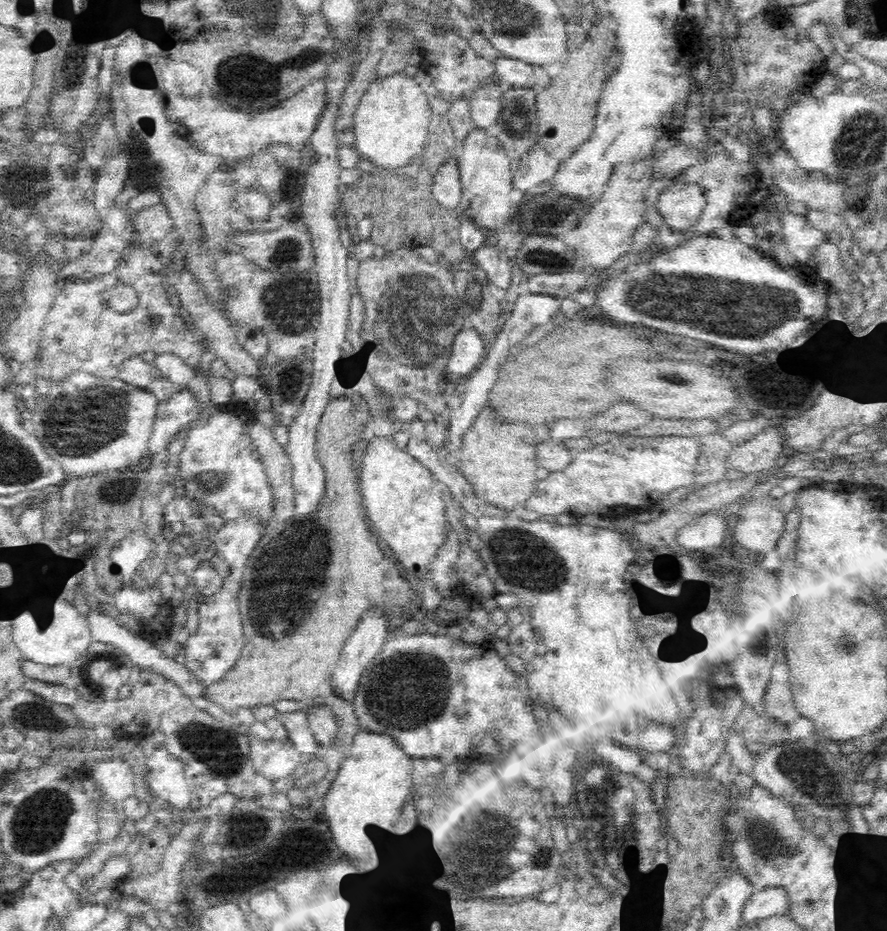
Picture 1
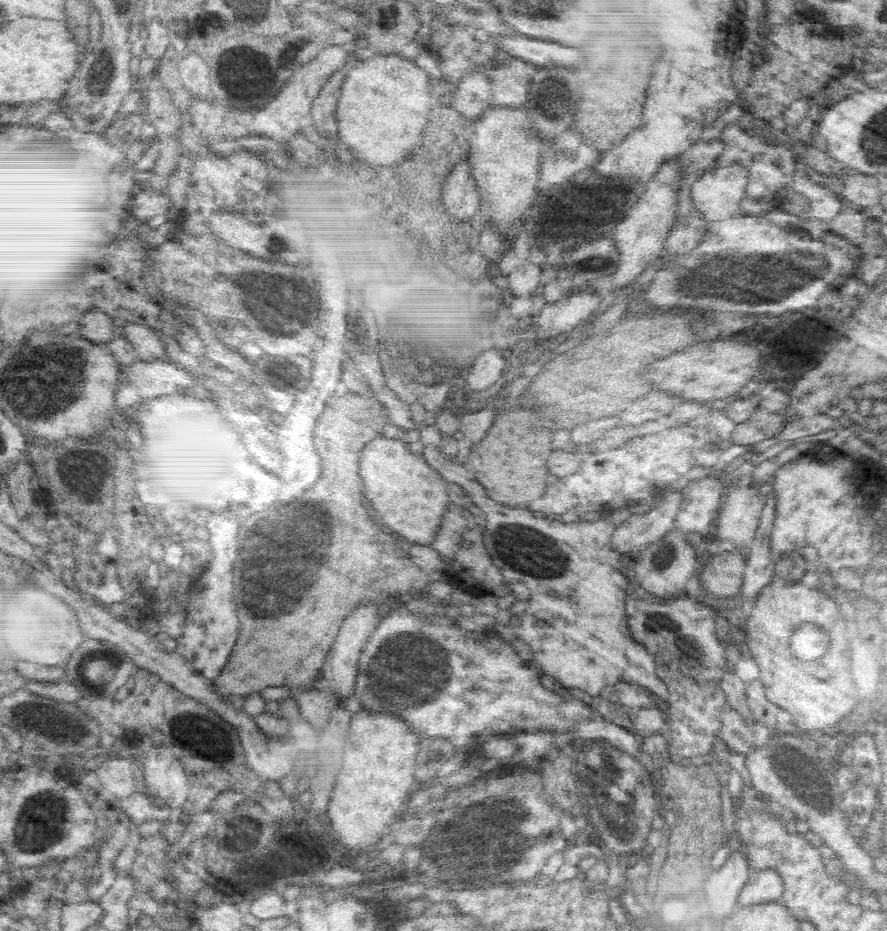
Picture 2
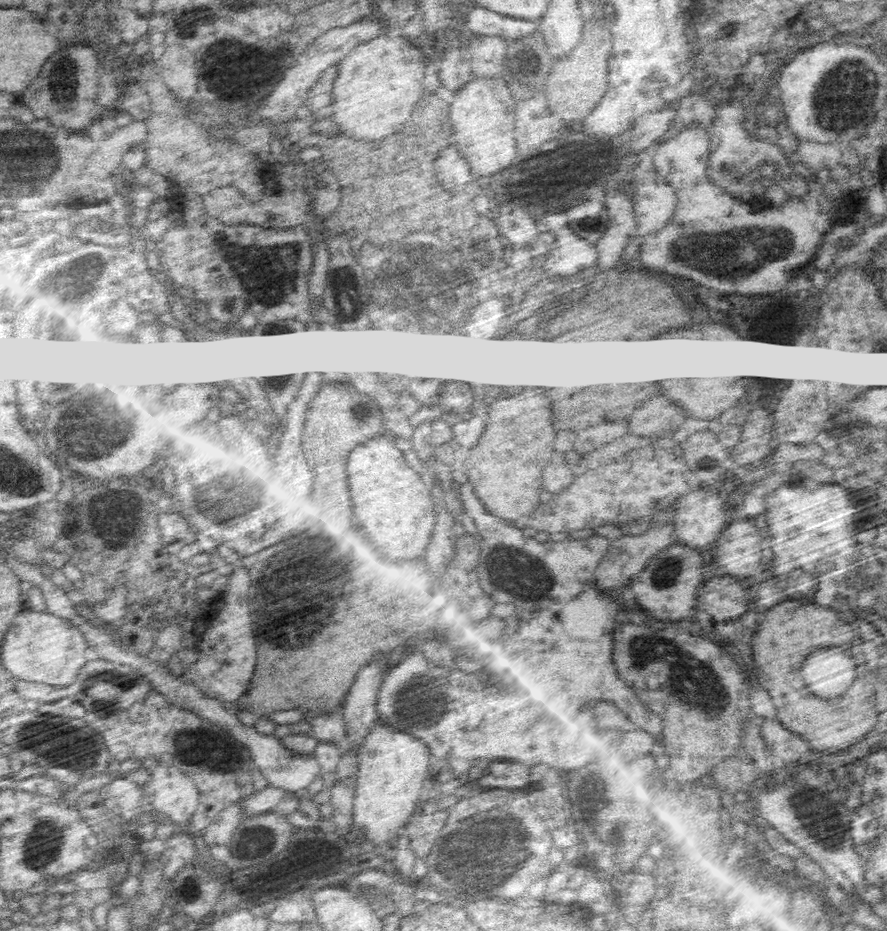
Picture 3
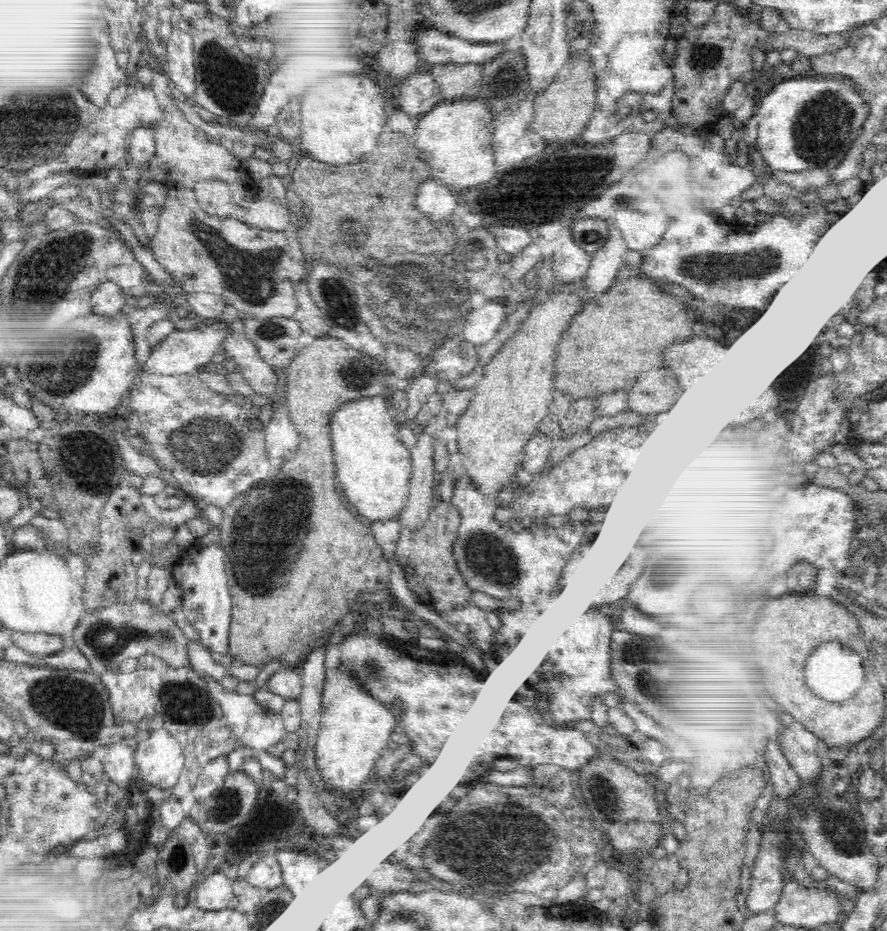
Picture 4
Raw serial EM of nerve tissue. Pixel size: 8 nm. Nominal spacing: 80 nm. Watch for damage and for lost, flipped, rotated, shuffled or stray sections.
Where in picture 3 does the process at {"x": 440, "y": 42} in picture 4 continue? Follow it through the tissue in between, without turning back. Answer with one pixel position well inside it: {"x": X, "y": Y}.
{"x": 481, "y": 22}

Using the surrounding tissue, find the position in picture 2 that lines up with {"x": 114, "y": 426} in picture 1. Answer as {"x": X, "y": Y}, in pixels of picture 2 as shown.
{"x": 68, "y": 388}

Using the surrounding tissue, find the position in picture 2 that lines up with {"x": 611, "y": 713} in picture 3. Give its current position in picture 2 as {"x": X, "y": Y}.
{"x": 624, "y": 689}

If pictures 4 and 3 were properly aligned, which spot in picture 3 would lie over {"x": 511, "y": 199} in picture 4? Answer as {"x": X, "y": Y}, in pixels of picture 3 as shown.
{"x": 523, "y": 185}

